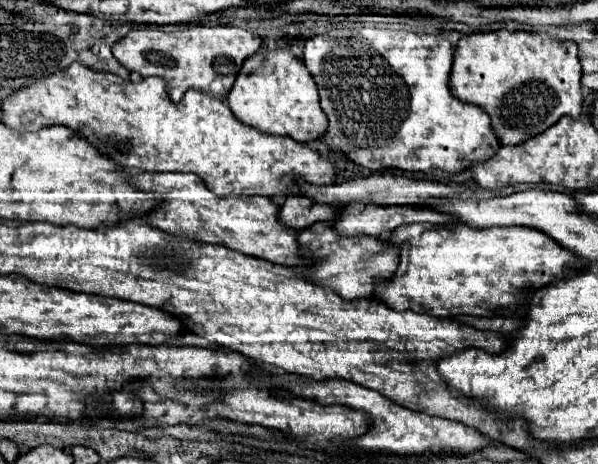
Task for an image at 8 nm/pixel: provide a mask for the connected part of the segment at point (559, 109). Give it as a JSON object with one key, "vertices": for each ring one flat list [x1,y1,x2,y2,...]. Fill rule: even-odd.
{"vertices":[[528,31,470,33,458,41,450,91,464,103,482,107,494,125,502,145,518,145,534,137,562,117,580,117,582,67,574,41,540,39]]}

